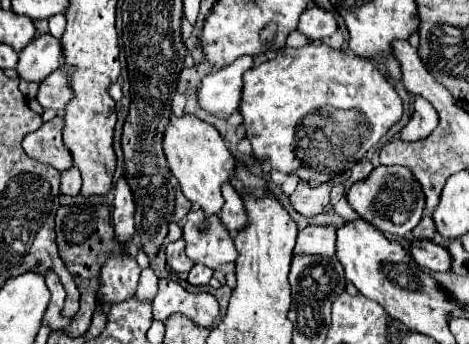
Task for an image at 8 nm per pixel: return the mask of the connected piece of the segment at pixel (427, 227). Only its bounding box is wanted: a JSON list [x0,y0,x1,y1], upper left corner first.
[413,215,437,239]

